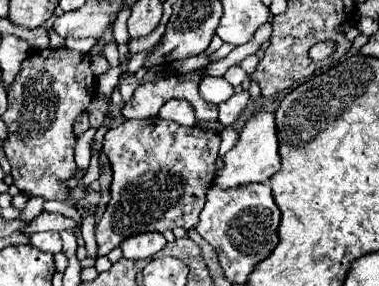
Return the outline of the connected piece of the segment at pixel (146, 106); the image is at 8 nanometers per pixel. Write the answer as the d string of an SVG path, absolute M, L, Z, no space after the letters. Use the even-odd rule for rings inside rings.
M199 70L189 72L189 74L177 74L177 76L167 76L161 78L153 84L143 84L135 90L133 100L123 106L123 116L129 118L155 118L159 108L177 98L185 100L193 106L197 120L217 120L217 106L211 102L205 102L199 96L199 80L201 74Z

